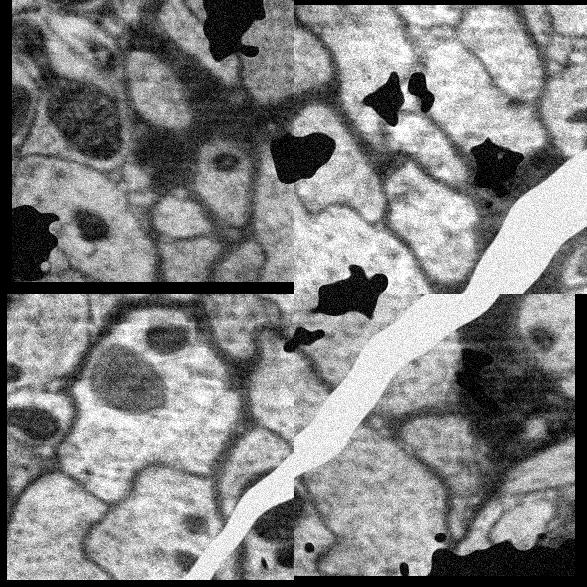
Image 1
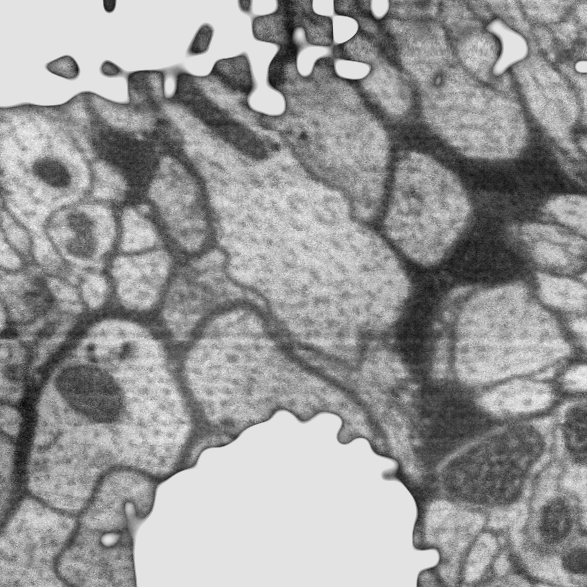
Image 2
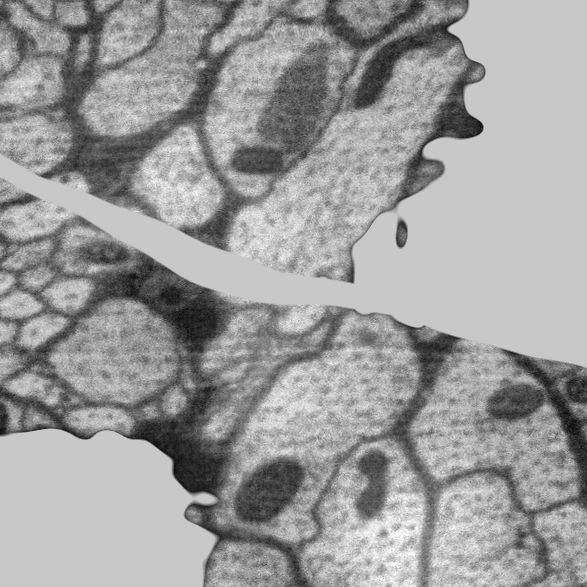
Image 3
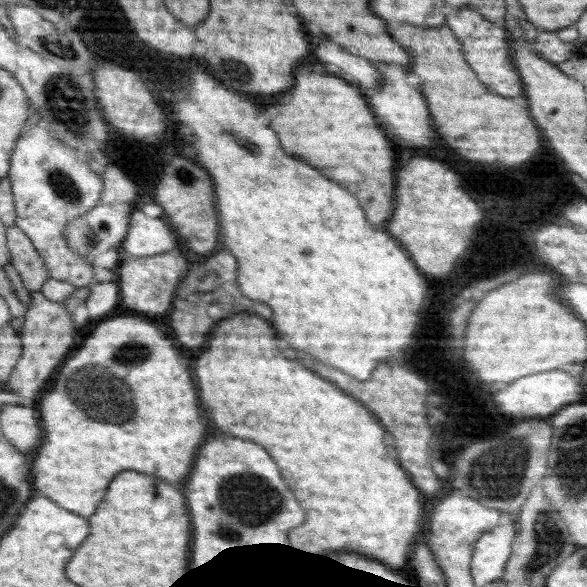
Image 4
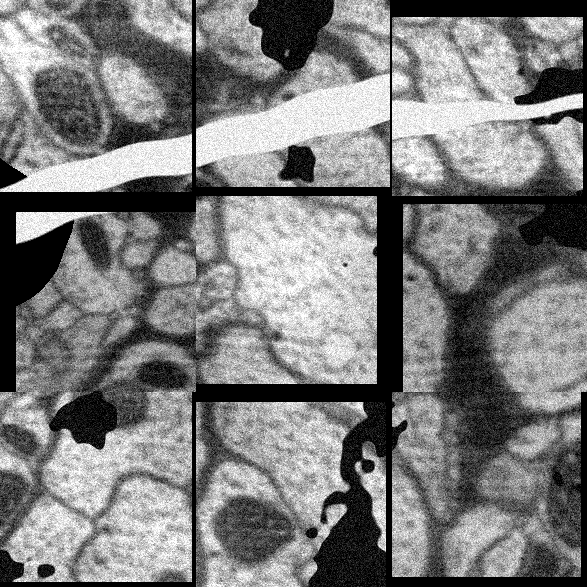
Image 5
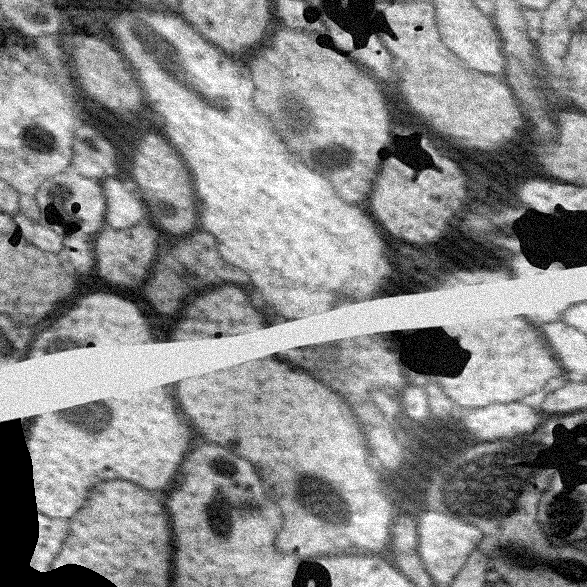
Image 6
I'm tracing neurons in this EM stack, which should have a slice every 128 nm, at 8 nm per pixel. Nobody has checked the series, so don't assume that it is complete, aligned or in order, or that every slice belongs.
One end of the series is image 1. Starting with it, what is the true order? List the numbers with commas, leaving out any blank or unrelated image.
1, 5, 4, 2, 6, 3

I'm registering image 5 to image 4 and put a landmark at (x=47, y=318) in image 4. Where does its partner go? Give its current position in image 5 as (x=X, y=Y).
(x=64, y=342)

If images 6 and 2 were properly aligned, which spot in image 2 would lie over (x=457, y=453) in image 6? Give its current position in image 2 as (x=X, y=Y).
(x=454, y=437)

